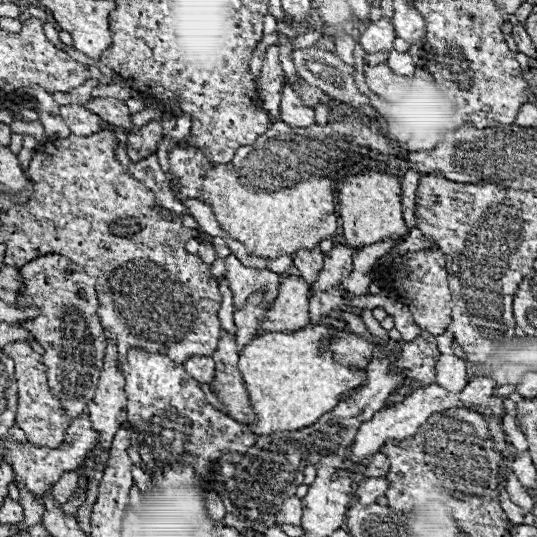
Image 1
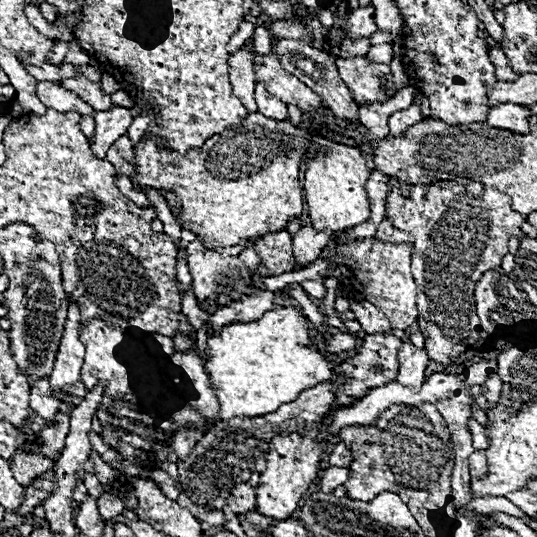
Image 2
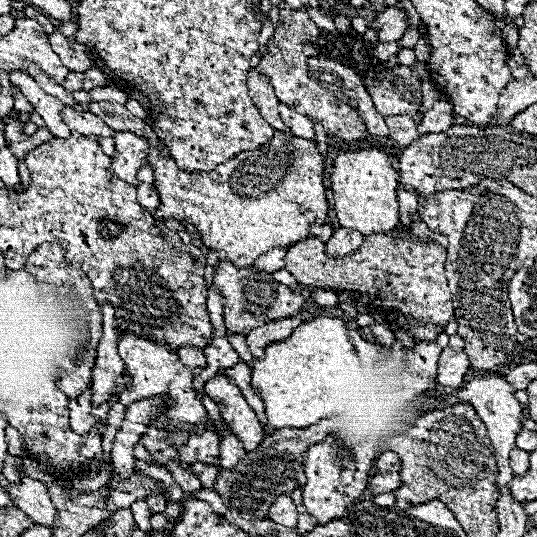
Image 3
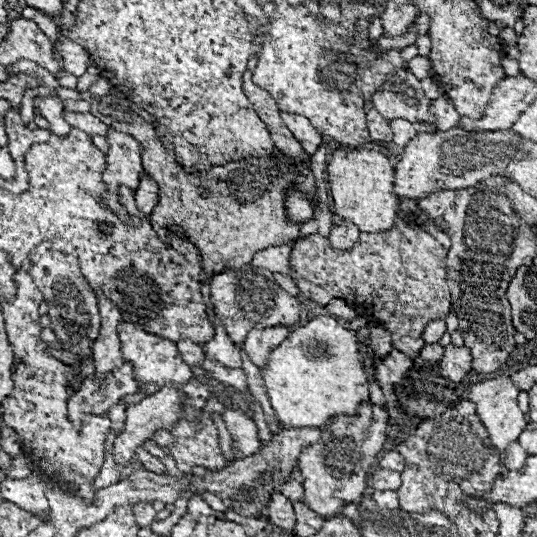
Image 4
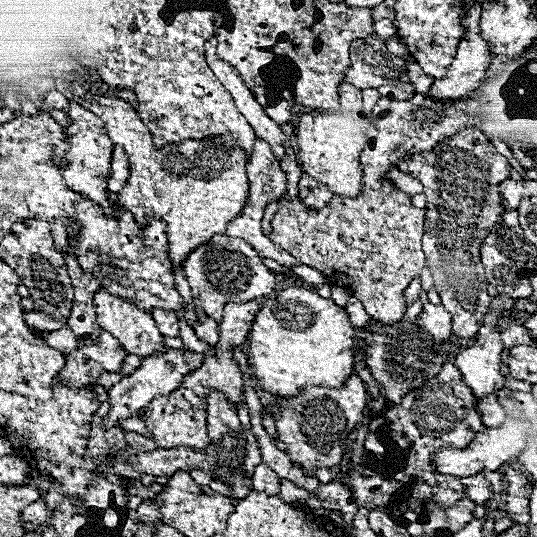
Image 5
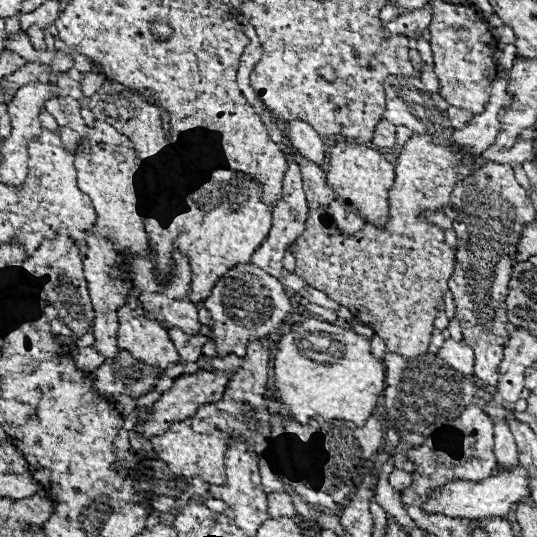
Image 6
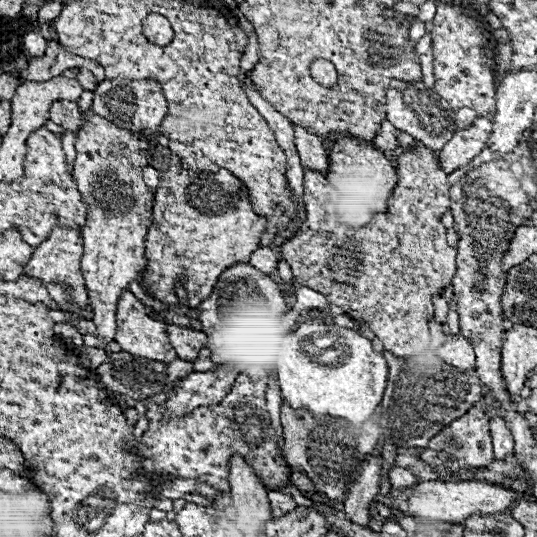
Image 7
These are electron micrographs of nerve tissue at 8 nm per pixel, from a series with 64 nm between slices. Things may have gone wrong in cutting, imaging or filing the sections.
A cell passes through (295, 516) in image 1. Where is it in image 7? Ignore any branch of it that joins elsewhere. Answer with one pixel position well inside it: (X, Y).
(282, 503)

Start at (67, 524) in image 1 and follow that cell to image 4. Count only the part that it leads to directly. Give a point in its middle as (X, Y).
(30, 493)

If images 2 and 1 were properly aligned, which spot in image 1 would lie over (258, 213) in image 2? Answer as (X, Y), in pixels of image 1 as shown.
(289, 226)

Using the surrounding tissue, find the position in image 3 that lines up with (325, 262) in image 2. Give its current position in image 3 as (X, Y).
(359, 272)

